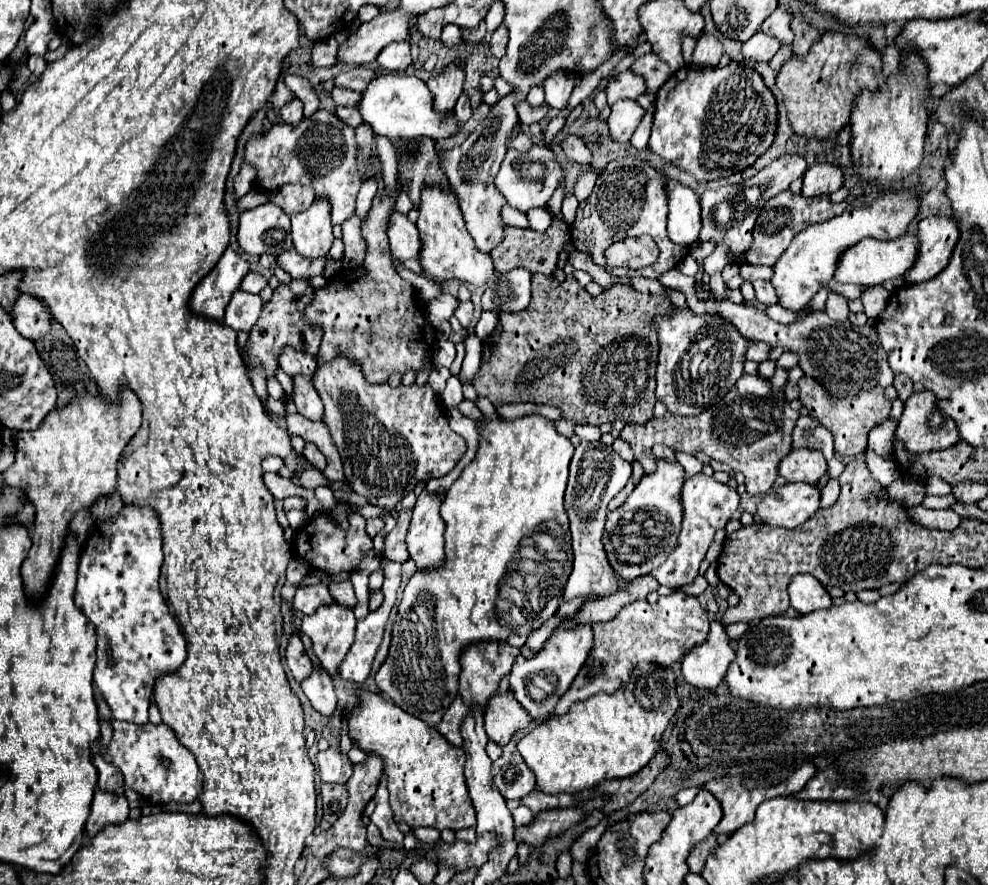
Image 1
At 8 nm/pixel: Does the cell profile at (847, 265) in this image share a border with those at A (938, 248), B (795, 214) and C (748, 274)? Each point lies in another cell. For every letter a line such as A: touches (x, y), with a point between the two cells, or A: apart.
A: touches (916, 255)
B: apart
C: apart

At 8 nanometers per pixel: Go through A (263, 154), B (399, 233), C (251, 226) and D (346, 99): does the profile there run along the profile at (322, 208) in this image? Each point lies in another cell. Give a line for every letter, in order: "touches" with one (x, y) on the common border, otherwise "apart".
A: touches (328, 205)
B: apart
C: touches (289, 232)
D: apart

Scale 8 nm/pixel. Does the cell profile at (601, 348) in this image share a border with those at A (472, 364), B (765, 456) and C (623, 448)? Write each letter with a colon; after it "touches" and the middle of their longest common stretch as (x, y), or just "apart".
A: touches (479, 363)
B: touches (640, 424)
C: apart

